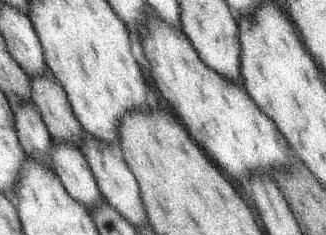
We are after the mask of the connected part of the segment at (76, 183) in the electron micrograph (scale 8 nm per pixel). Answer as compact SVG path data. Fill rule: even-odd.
M53 142L50 146L50 158L53 171L70 198L82 204L88 212L102 206L104 198L81 150L68 142L64 144Z

